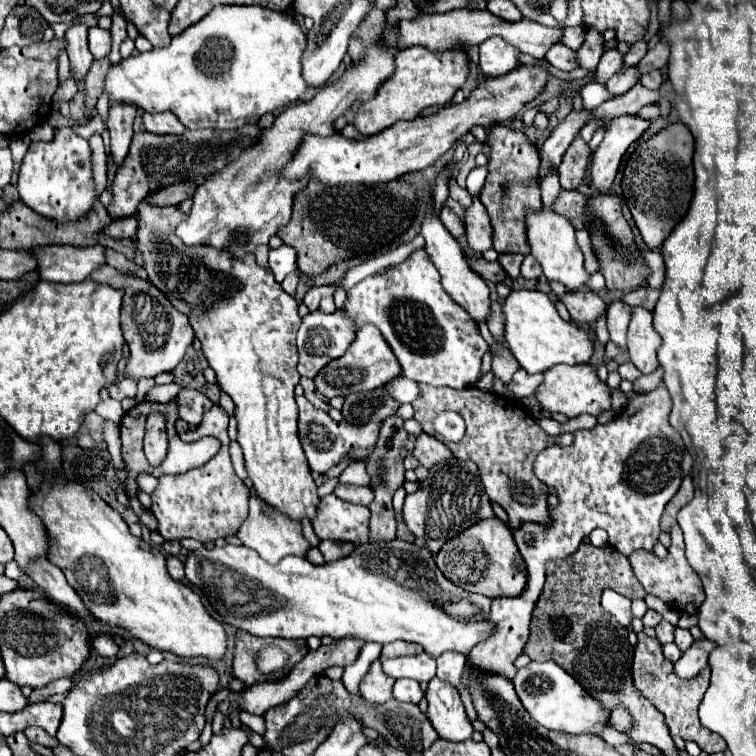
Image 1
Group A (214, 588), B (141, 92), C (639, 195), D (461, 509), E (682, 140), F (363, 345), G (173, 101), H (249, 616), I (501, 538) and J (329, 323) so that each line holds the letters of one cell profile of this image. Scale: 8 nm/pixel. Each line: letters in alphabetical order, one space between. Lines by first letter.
A H
B G
C E
D
F
I
J

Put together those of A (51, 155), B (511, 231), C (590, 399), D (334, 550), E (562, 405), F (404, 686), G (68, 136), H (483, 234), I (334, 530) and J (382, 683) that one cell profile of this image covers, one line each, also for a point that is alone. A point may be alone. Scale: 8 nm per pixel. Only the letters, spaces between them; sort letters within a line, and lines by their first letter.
A G
B
C E
D
F
H
I
J

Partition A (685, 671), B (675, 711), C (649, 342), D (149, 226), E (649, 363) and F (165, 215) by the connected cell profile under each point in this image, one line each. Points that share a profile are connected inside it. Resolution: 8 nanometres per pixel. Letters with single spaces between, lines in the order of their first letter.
A
B
C E
D F

